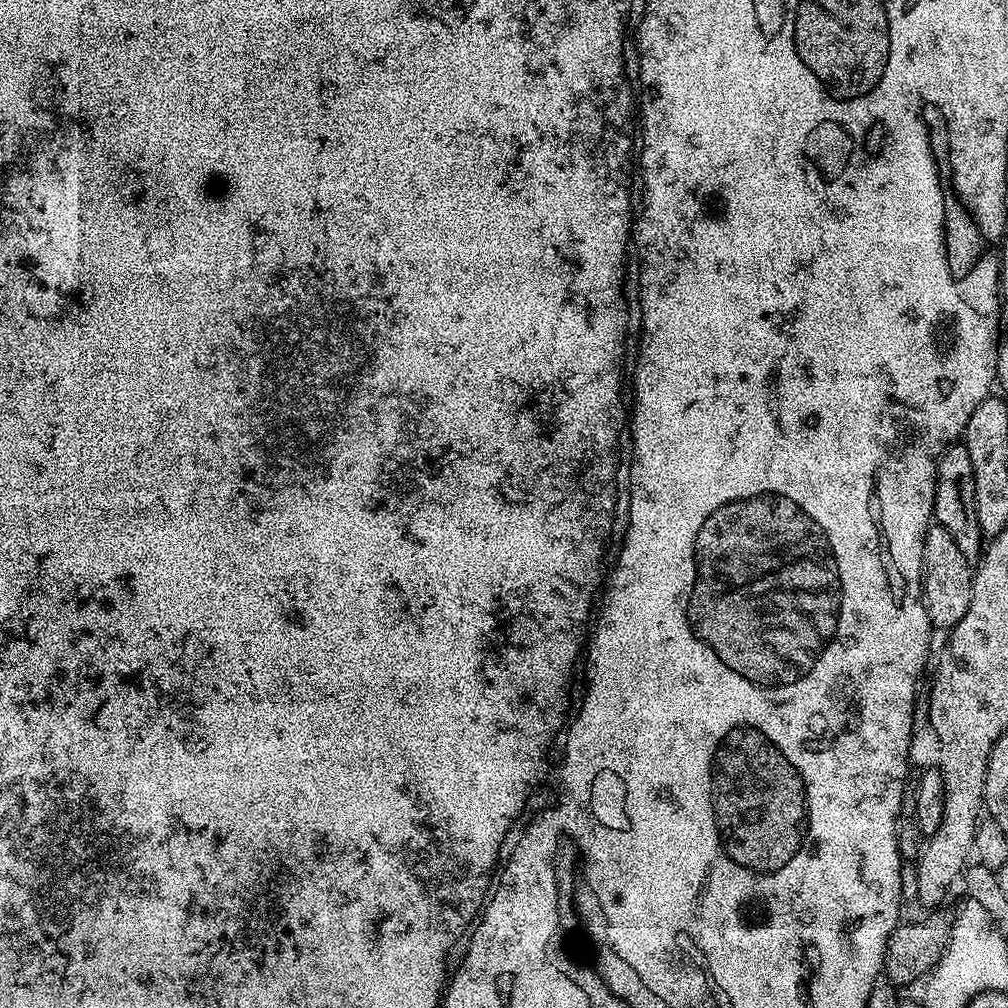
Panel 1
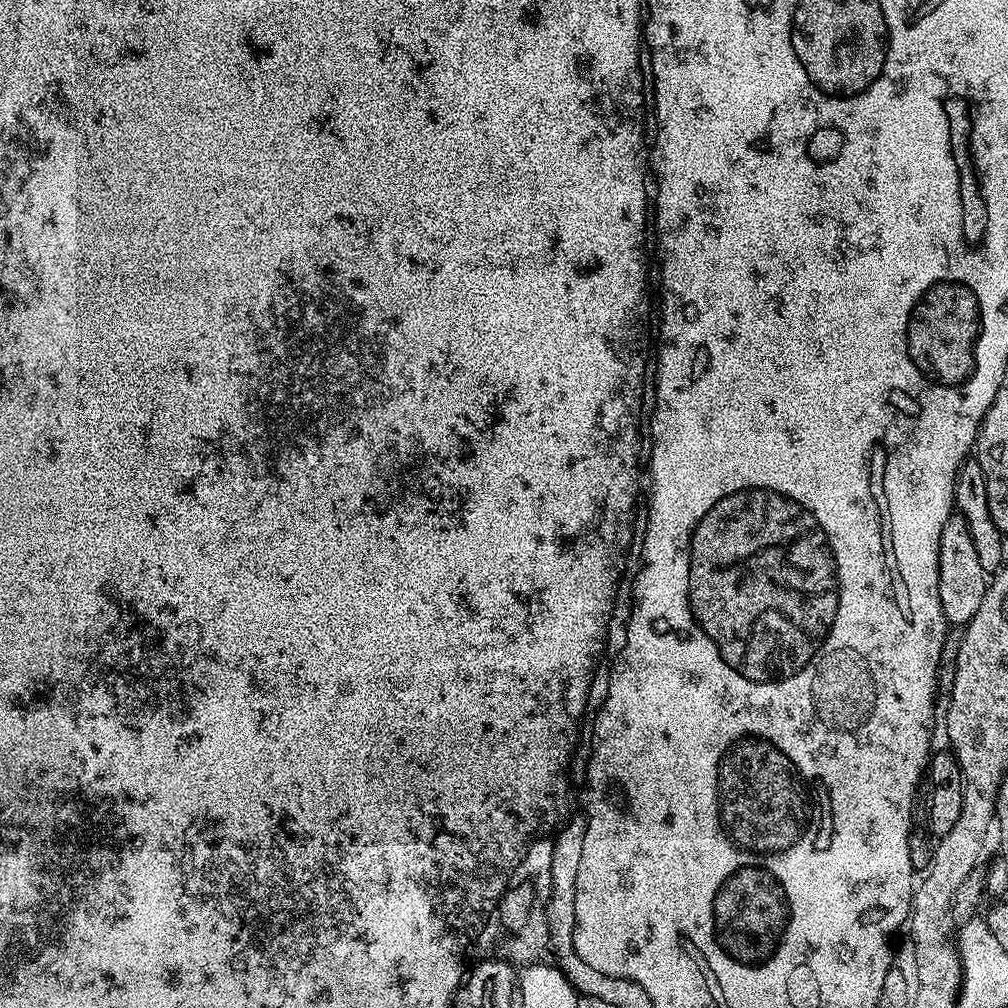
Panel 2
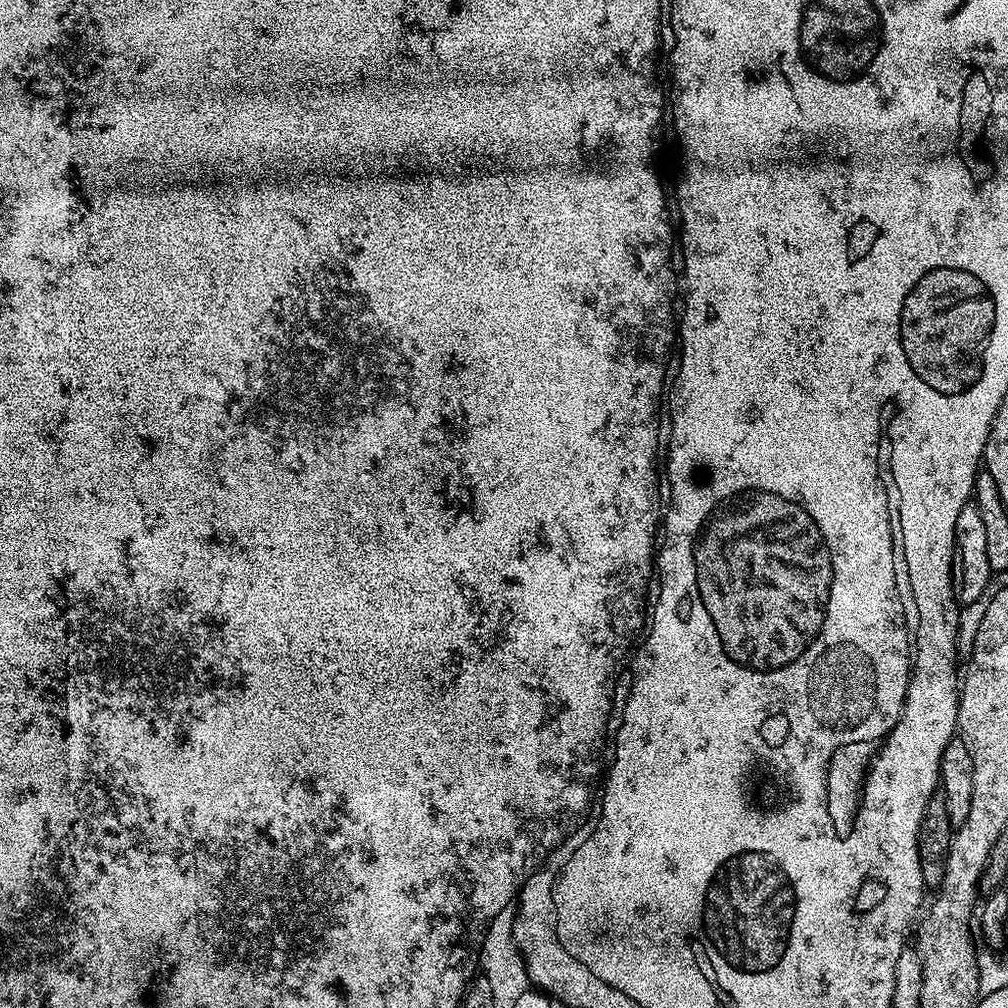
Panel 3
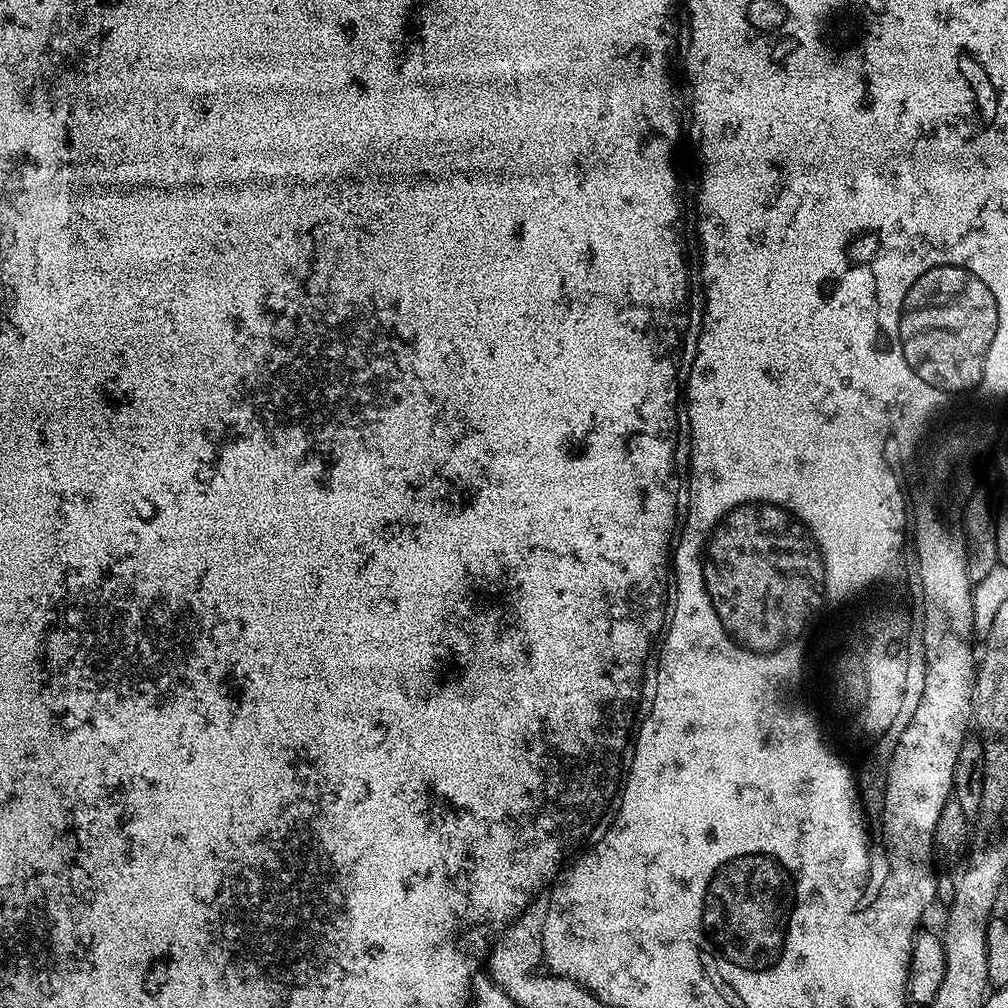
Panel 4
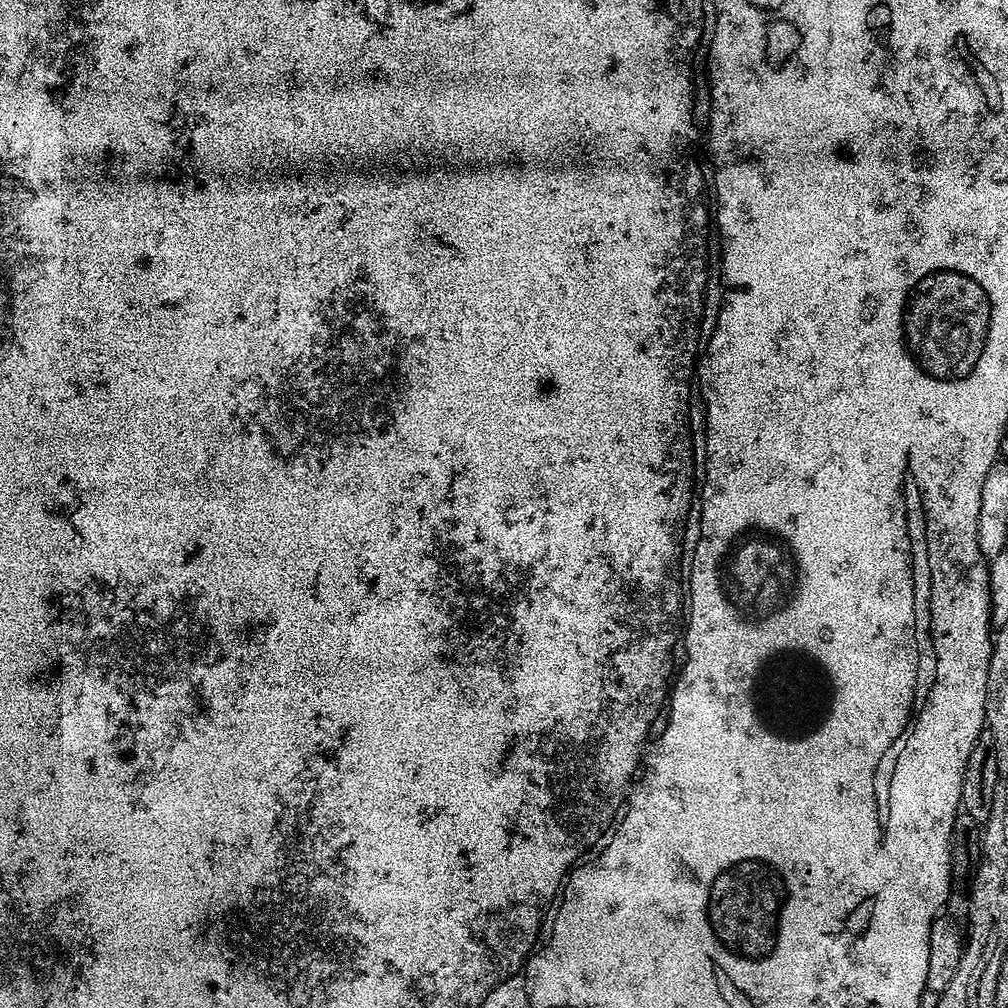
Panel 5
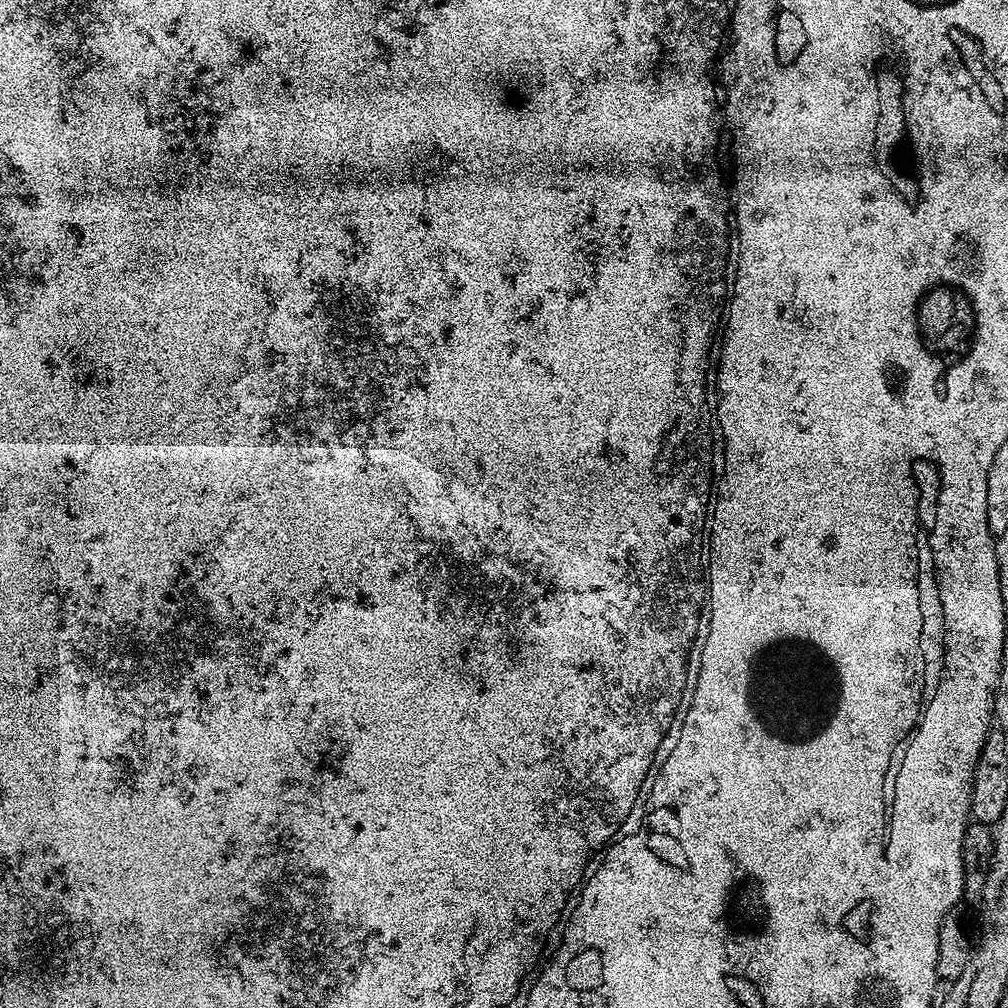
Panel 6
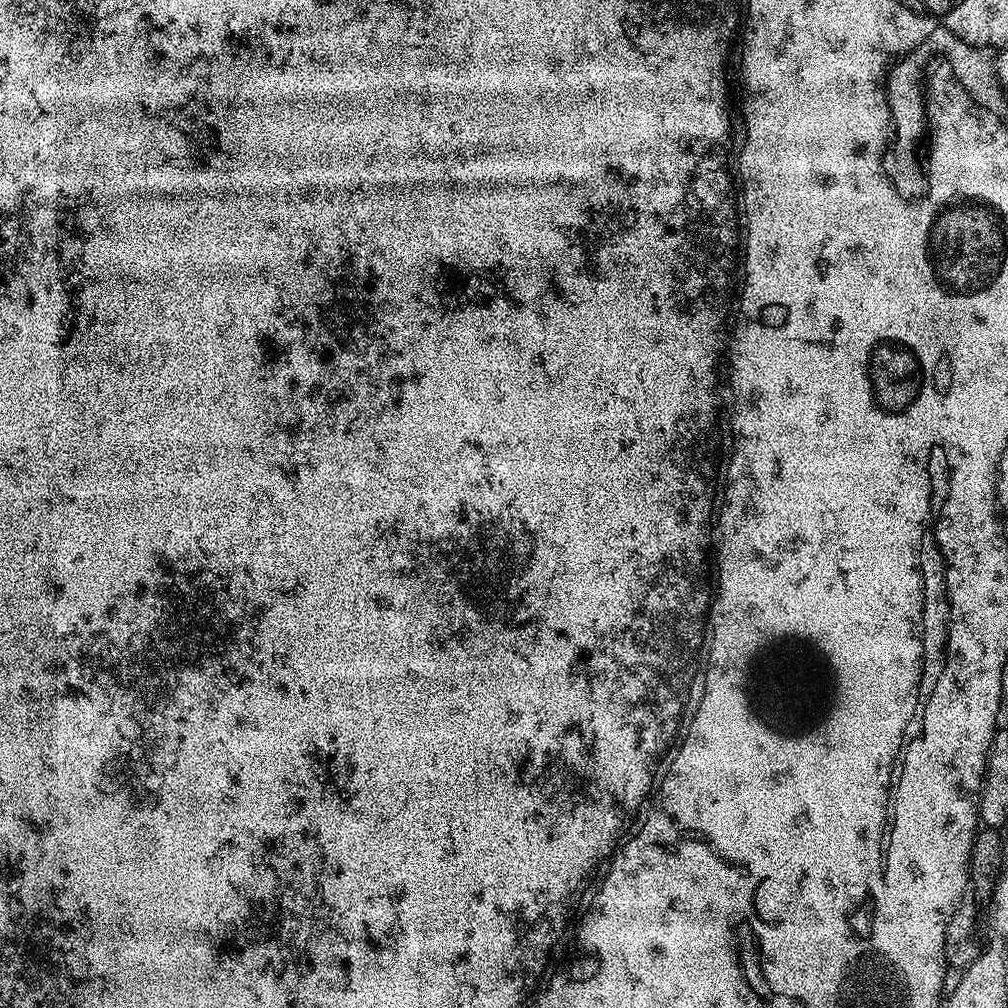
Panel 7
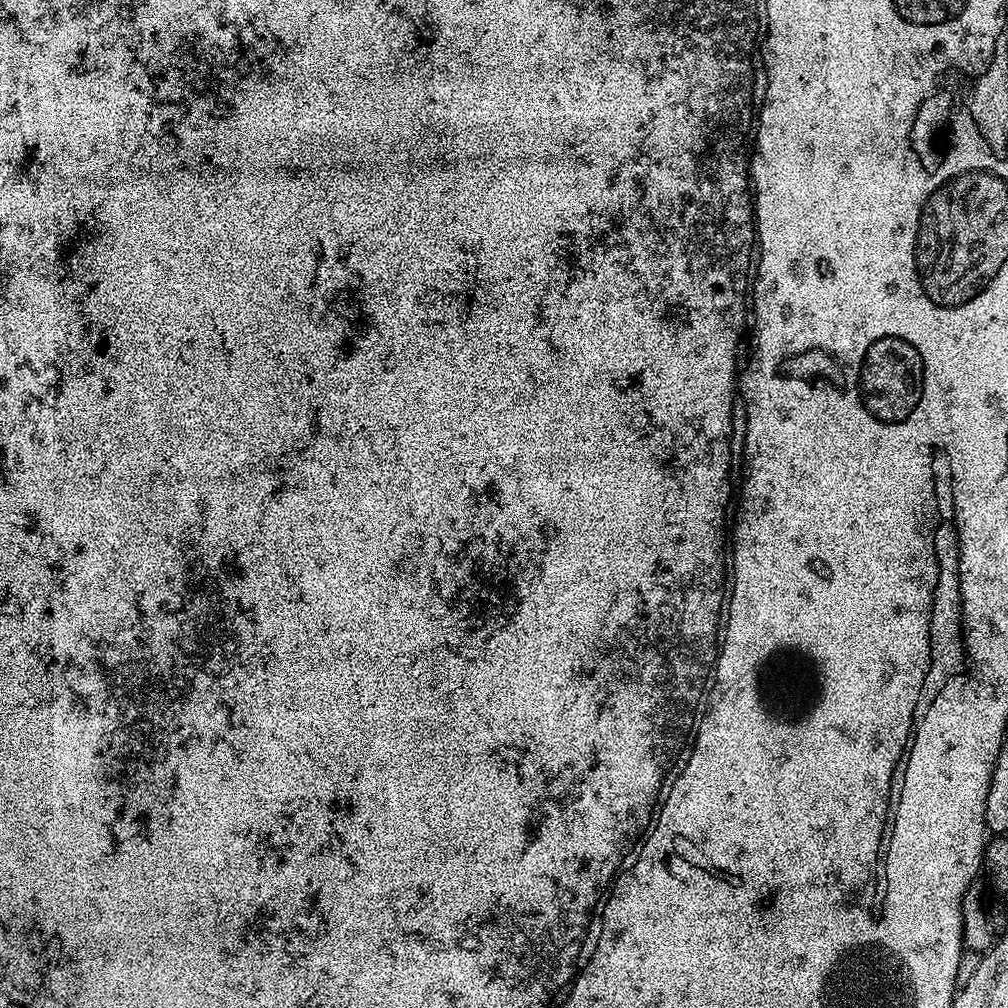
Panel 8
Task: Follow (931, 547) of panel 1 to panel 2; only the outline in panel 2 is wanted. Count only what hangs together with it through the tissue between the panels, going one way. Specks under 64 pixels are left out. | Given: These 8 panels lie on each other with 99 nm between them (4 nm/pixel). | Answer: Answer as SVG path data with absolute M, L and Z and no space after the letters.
M959 514L946 518L946 526L942 526L942 542L938 542L938 598L949 625L963 626L972 621L974 614L978 614L978 606L982 606L982 598L986 598L989 583L989 573L984 572L982 562L978 562L966 518Z

